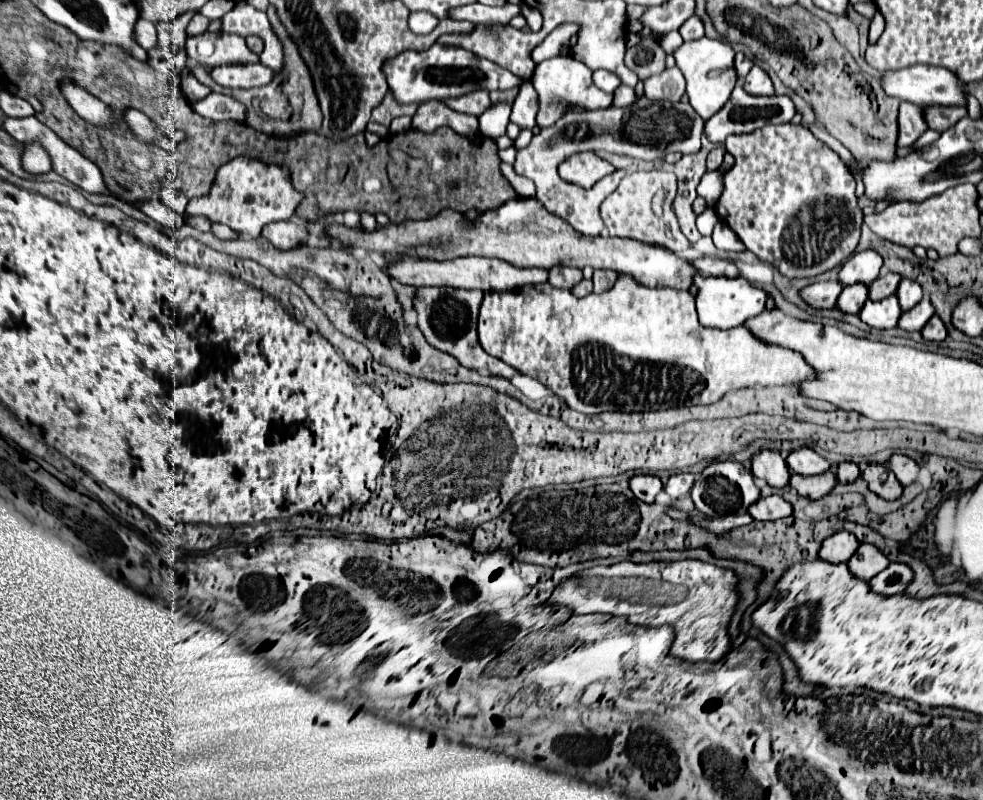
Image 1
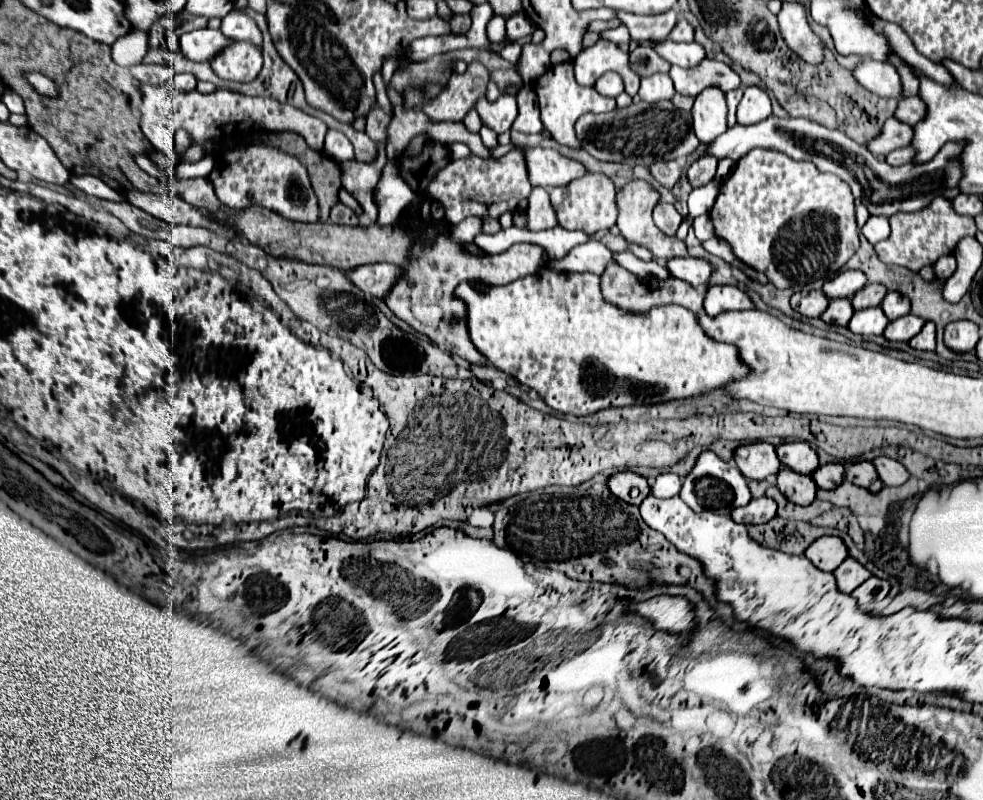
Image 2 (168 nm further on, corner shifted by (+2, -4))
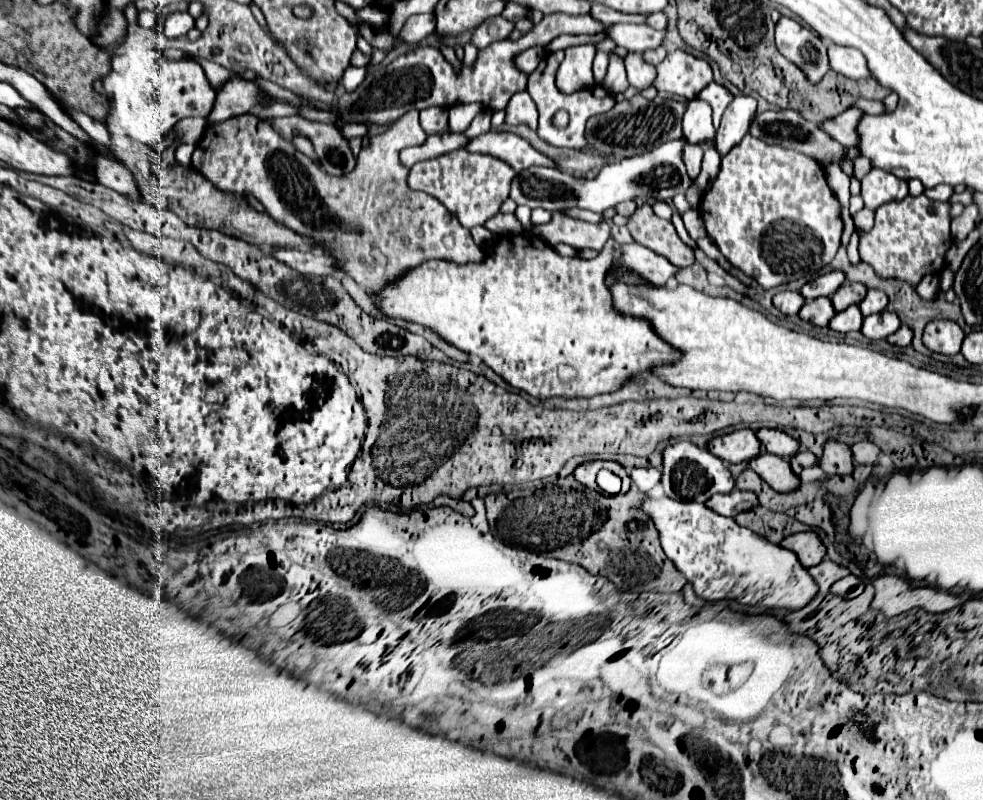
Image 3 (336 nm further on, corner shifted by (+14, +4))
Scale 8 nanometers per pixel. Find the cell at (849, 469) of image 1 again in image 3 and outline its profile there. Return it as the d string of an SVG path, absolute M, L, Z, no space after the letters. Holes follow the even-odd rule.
M798 452L796 456L790 458L790 466L792 466L794 474L798 474L798 476L804 468L810 468L814 464L818 464L818 456L814 456L812 452Z

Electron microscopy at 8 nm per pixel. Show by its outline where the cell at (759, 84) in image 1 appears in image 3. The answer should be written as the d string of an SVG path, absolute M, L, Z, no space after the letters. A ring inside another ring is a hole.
M734 96L728 110L722 114L720 128L716 130L716 150L718 154L728 154L728 150L744 138L750 120L756 114L756 100L752 96Z

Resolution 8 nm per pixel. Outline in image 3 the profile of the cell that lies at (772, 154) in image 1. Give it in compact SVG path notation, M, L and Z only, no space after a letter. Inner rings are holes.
M750 134L722 158L720 172L700 202L700 216L708 236L718 244L730 264L740 268L746 276L756 278L764 290L814 276L832 262L842 236L840 210L842 206L826 182L824 168L816 160L782 146L768 146Z

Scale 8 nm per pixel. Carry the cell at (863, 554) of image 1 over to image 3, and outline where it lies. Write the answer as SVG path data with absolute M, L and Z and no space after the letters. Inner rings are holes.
M824 560L818 566L812 566L808 572L816 580L816 584L820 586L820 592L826 592L836 580L840 580L840 578L844 578L844 576L850 574L848 568L832 562L832 560Z

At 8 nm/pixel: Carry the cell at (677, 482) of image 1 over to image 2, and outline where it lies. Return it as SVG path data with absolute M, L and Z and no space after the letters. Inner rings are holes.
M660 474L652 486L652 496L656 498L672 498L672 496L678 496L682 488L682 482L678 478L678 474Z

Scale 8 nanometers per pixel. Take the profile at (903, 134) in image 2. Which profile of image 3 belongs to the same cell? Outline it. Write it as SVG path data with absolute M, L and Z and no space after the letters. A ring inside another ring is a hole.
M848 108L844 114L838 114L838 118L834 118L832 122L822 122L820 128L828 130L828 134L832 134L832 138L836 138L848 150L852 150L854 146L860 144L860 134L856 128L858 128L862 116L864 116L862 110Z

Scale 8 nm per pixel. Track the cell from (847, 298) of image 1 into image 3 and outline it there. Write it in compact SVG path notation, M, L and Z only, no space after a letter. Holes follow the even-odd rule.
M816 298L816 300L808 300L806 306L798 312L798 316L802 320L808 320L816 326L828 326L828 322L834 318L836 310L830 302L830 298Z

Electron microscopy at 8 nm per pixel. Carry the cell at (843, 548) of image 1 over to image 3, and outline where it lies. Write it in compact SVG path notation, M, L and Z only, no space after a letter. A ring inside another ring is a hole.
M812 530L800 532L800 534L792 534L792 536L784 538L780 542L780 546L788 548L788 550L794 550L804 568L816 566L826 556L826 546L822 544L820 536L816 532L812 532Z

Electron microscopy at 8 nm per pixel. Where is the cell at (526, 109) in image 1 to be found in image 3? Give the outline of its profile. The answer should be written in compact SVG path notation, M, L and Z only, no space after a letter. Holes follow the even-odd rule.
M526 90L516 92L508 106L506 106L506 124L518 126L518 124L526 124L532 130L536 130L538 124L538 112L536 112L536 104L532 102L530 94Z

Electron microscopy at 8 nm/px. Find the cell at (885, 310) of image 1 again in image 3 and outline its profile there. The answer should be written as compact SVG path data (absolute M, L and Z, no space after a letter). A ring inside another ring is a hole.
M850 306L842 312L838 312L832 320L830 320L830 328L836 332L852 332L852 330L860 330L862 328L862 312L858 306Z

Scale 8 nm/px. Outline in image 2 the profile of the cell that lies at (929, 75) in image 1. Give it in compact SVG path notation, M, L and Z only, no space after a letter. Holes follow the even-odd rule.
M862 60L854 70L854 78L870 92L884 98L900 98L902 86L900 76L890 64L882 64L876 60Z

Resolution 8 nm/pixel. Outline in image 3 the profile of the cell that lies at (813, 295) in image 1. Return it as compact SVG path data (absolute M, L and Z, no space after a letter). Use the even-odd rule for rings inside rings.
M778 292L774 296L774 306L784 314L798 314L798 310L804 306L804 296L800 292Z

